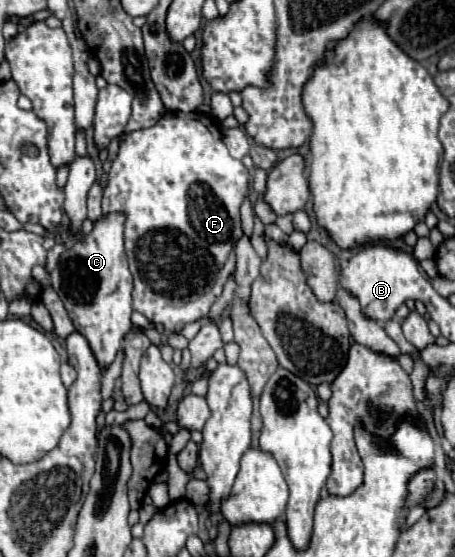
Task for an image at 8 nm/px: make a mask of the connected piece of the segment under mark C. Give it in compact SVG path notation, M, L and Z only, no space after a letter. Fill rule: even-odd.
M112 213L112 215L102 217L94 225L94 231L90 235L84 235L80 241L76 241L70 249L66 249L62 253L58 267L50 273L52 289L64 301L64 307L68 309L76 331L90 343L90 349L92 349L98 365L104 371L114 361L116 353L122 347L124 335L132 327L132 323L130 323L130 313L132 313L132 275L130 275L126 253L124 253L122 231L124 231L124 213Z

